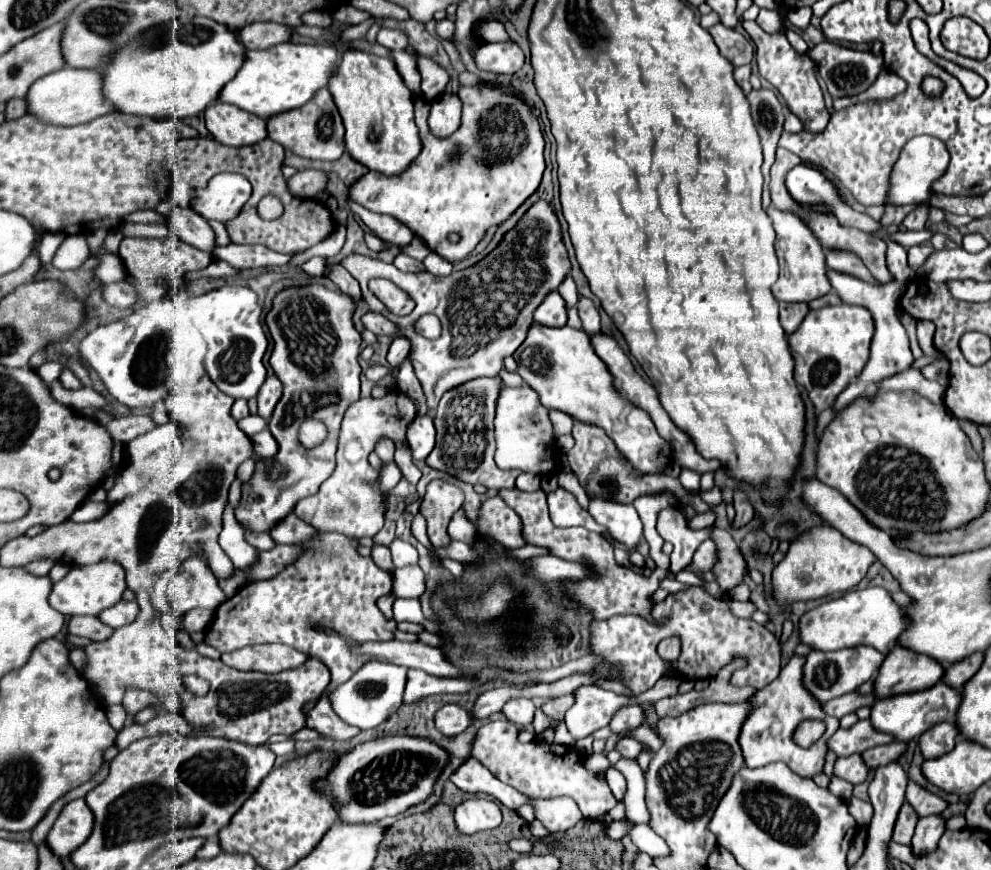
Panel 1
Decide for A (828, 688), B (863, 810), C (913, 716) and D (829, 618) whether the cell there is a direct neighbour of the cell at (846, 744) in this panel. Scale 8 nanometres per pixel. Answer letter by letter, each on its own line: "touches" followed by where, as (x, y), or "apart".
A: apart
B: apart
C: touches (881, 731)
D: apart

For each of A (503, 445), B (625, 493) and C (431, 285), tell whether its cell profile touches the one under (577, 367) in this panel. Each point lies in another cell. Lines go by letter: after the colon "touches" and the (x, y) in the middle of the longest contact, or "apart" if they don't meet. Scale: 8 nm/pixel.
A: touches (537, 393)
B: touches (618, 448)
C: touches (524, 339)

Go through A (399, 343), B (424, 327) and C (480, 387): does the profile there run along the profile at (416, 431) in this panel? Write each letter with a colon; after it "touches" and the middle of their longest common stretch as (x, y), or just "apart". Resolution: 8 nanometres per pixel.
A: apart
B: apart
C: touches (434, 439)

